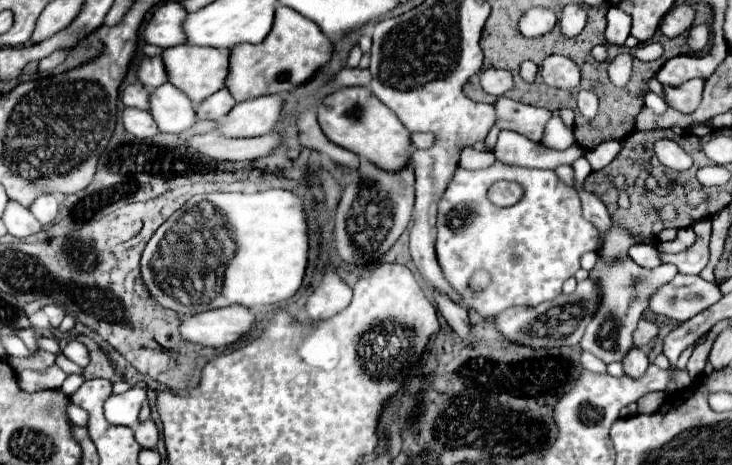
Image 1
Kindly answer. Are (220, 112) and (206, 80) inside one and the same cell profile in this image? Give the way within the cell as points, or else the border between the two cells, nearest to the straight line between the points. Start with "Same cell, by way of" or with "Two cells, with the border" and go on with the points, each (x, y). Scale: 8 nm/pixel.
Two cells, with the border (196, 107), (200, 105), (202, 101), (205, 101), (208, 97), (211, 97), (214, 93), (221, 91), (223, 88), (226, 88)

